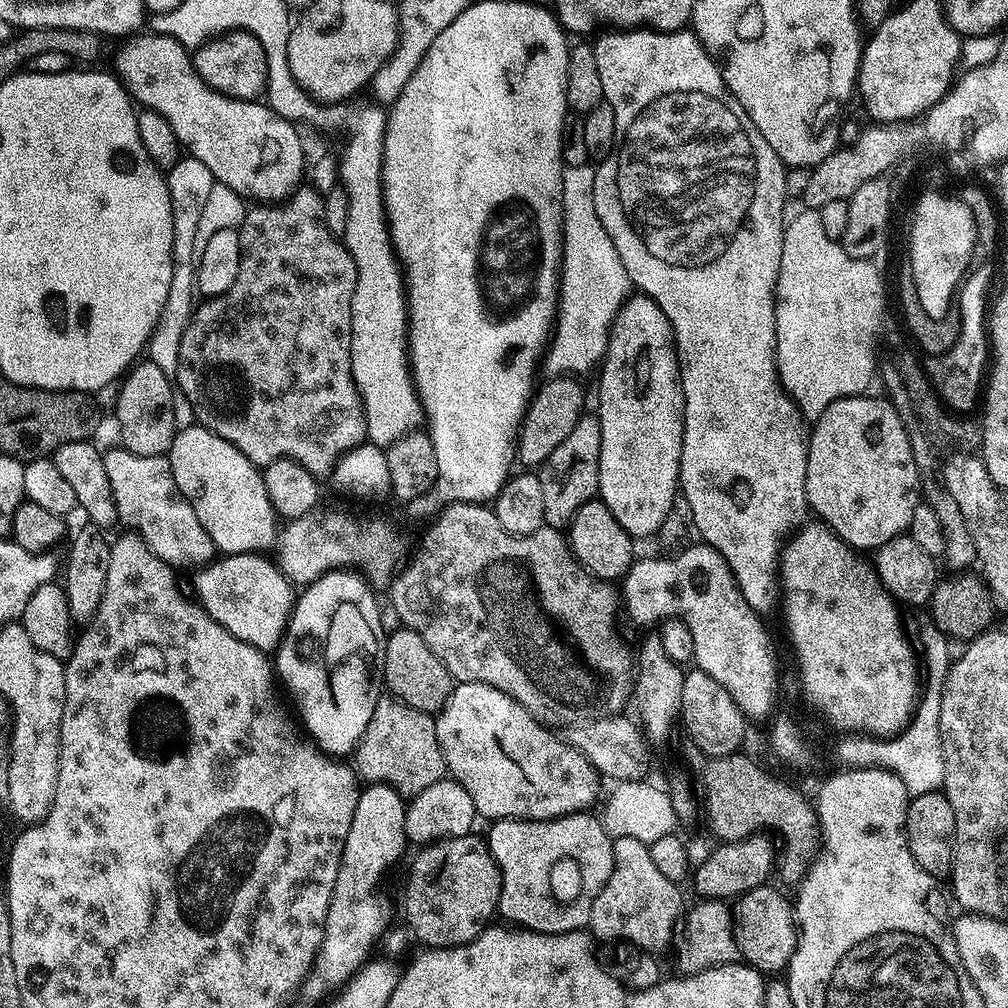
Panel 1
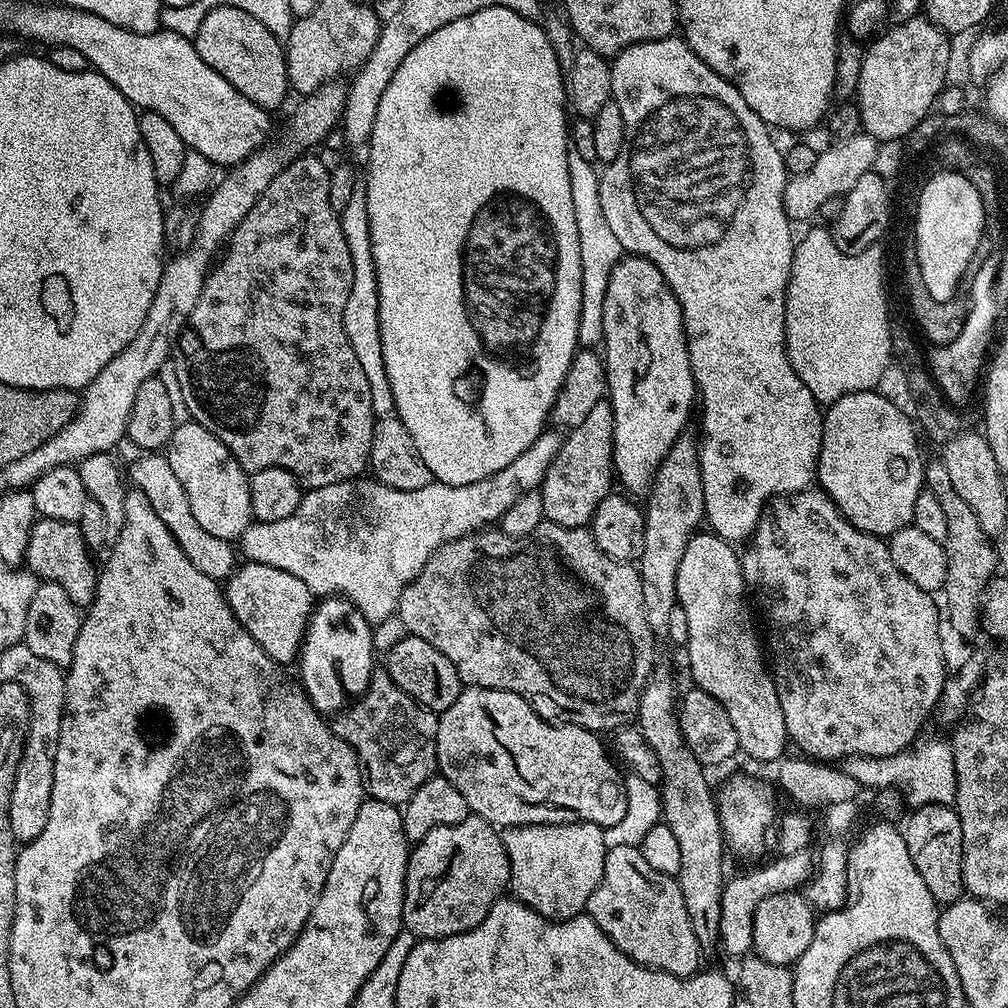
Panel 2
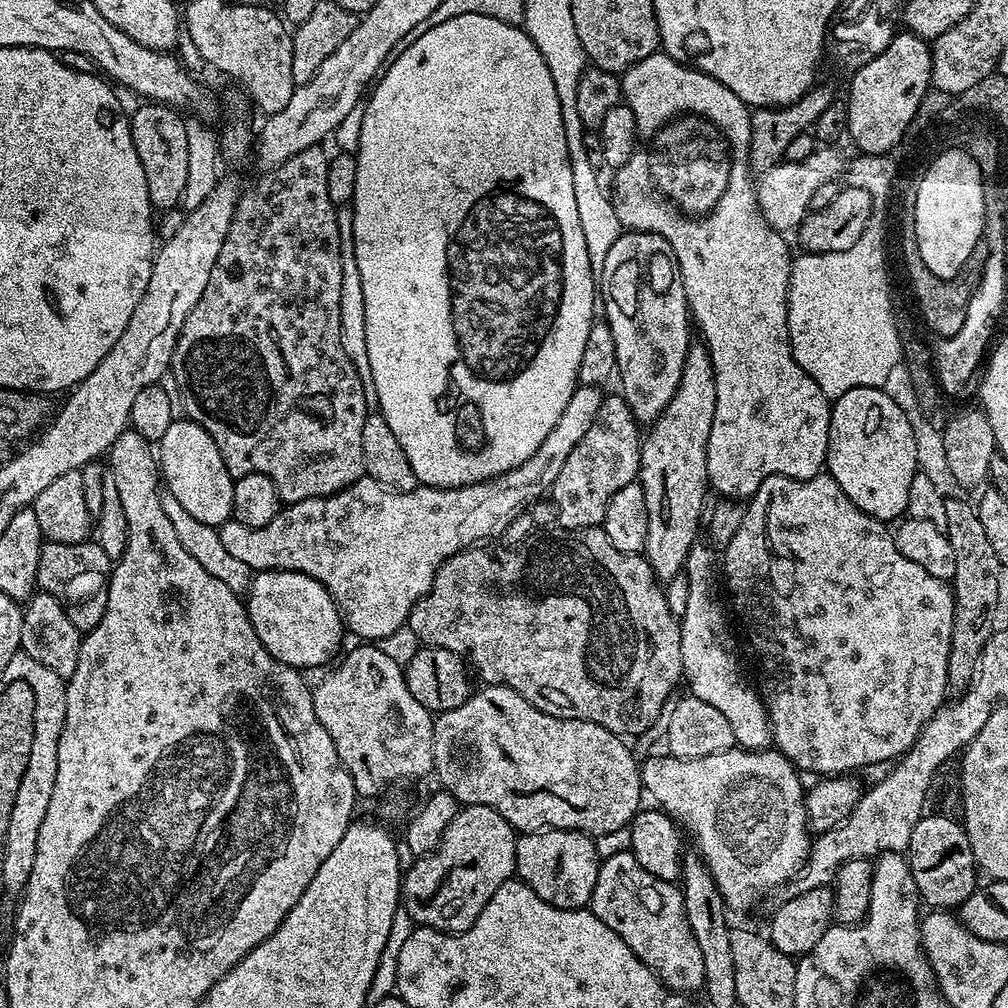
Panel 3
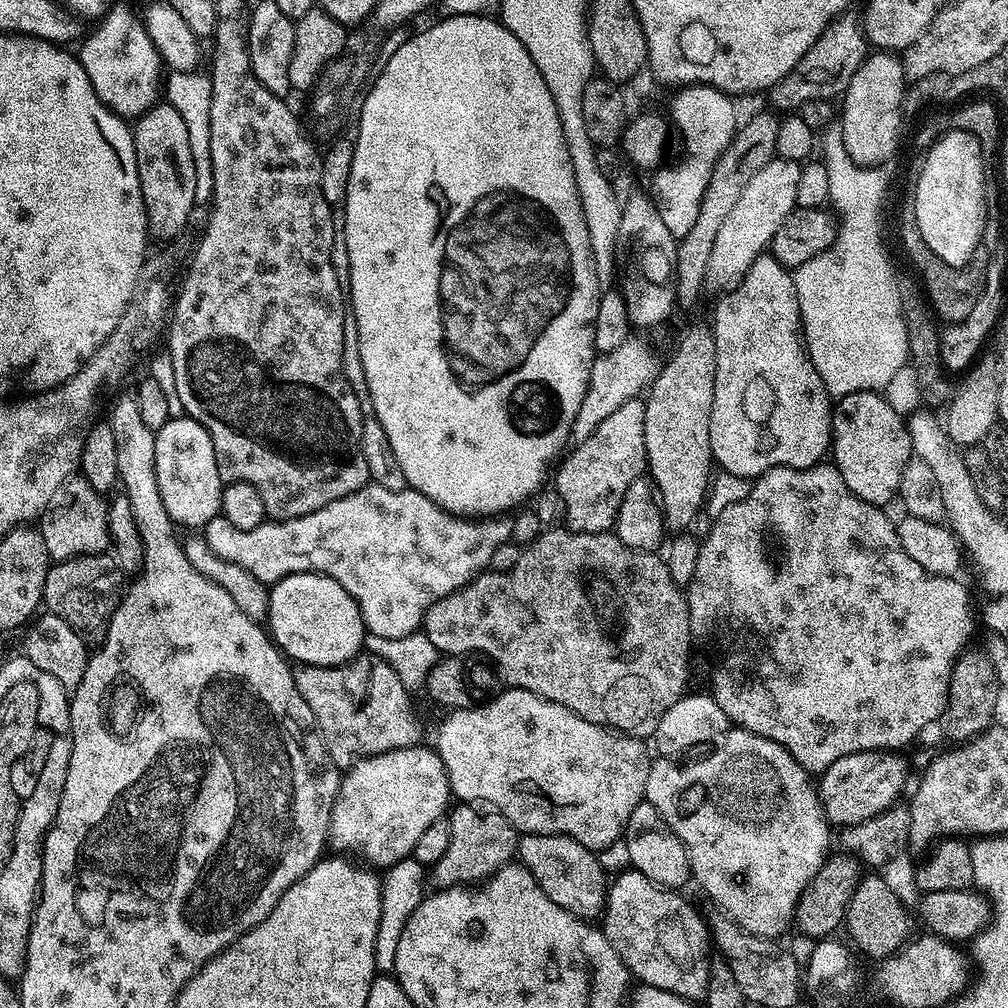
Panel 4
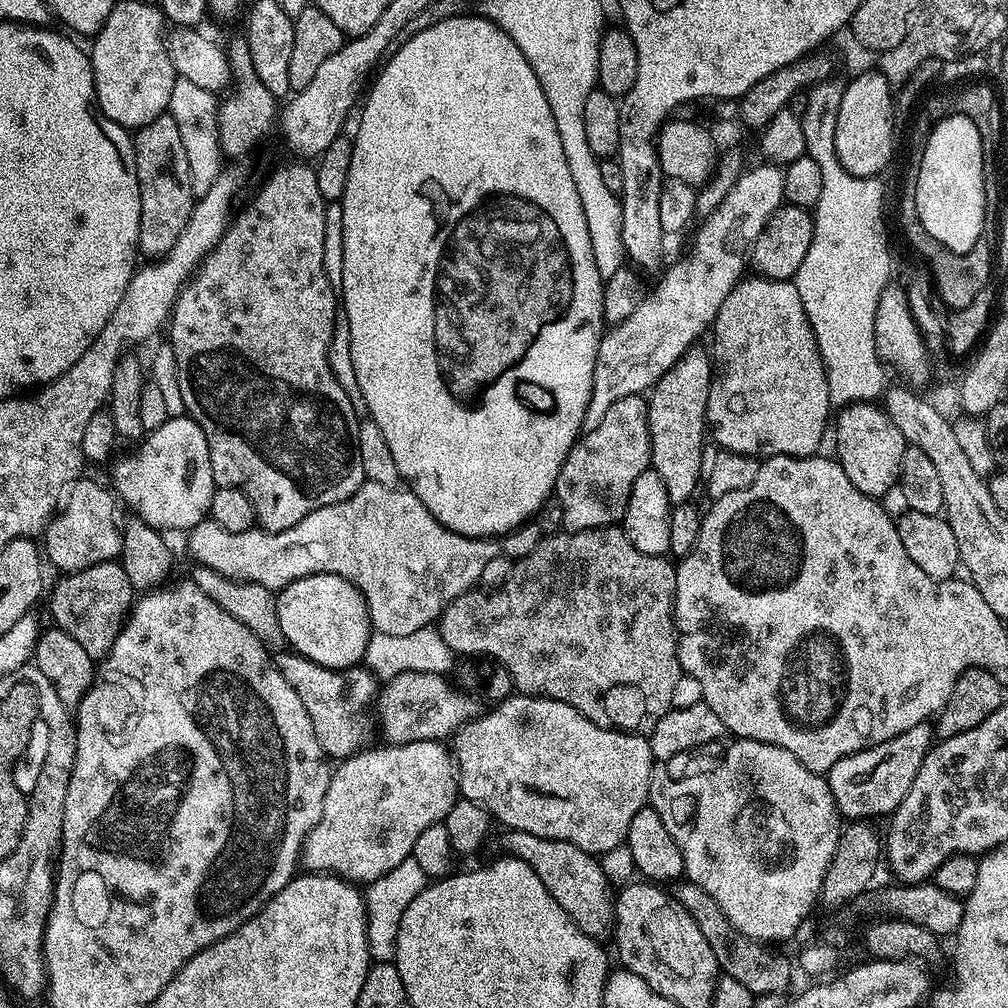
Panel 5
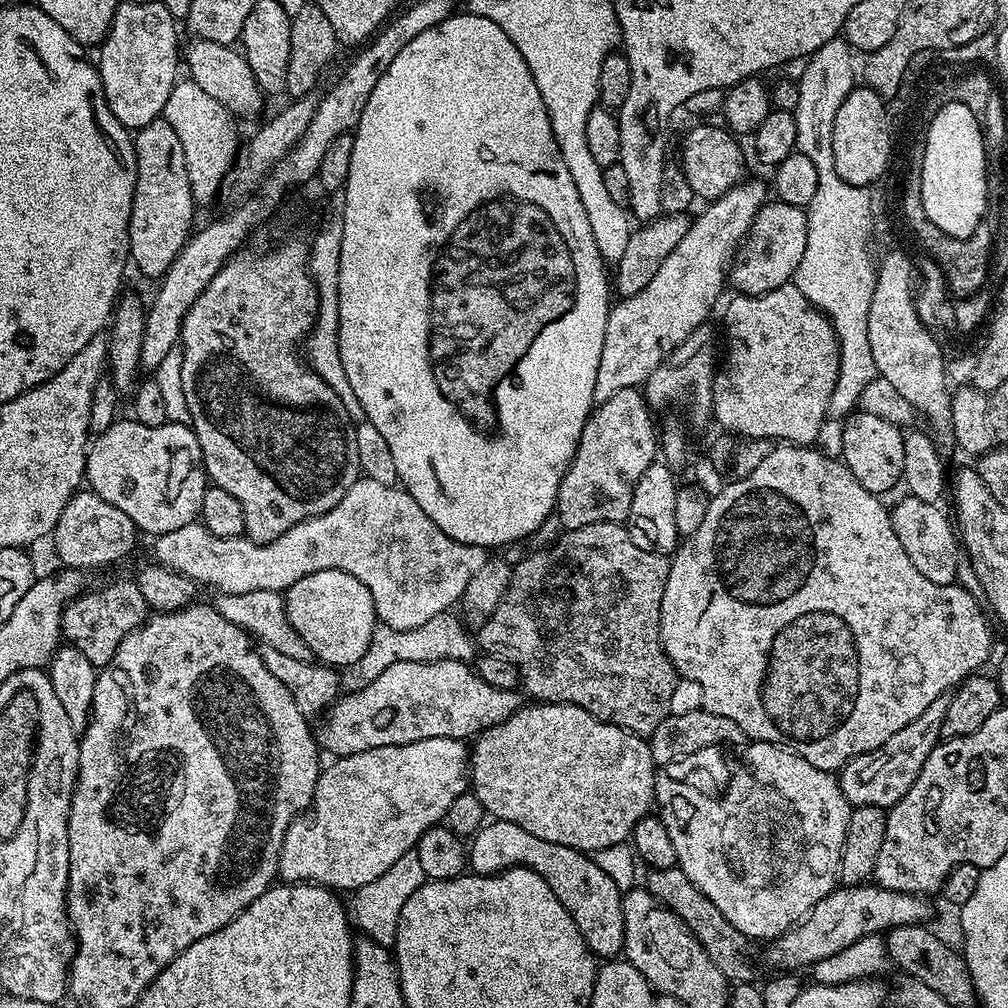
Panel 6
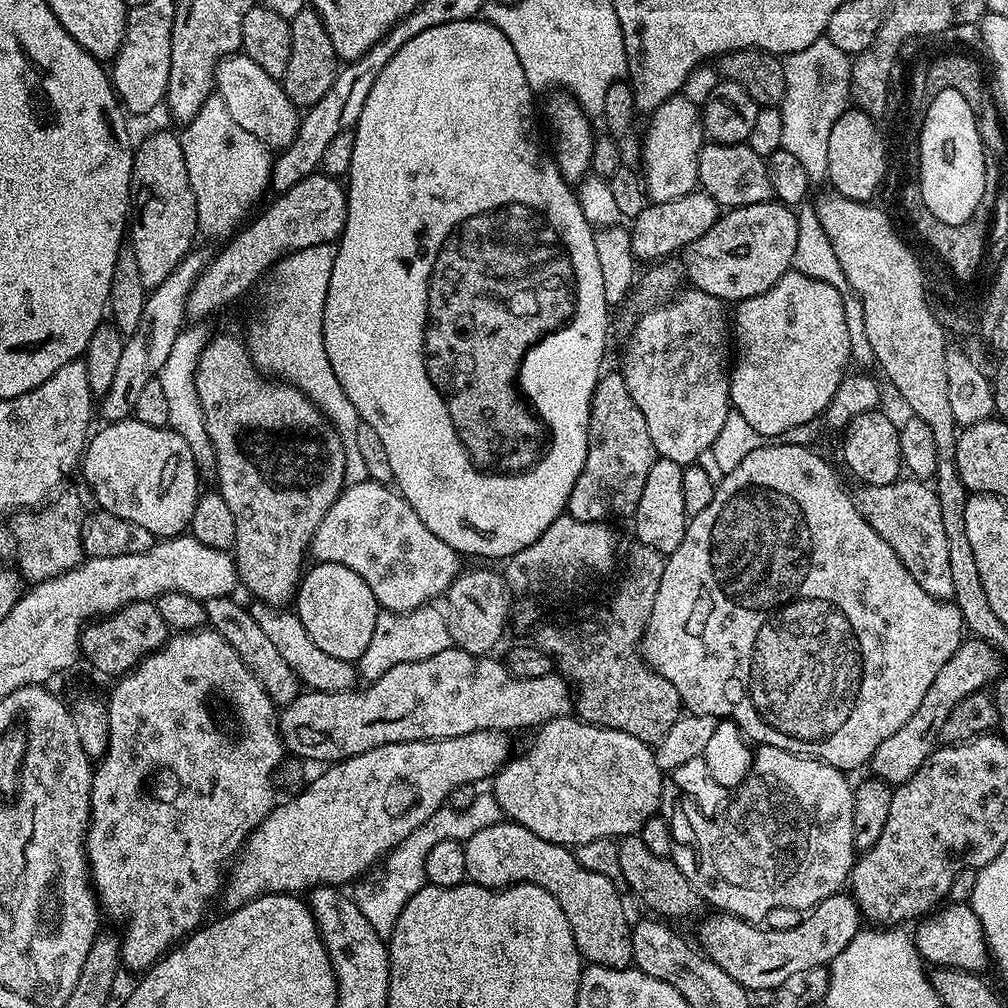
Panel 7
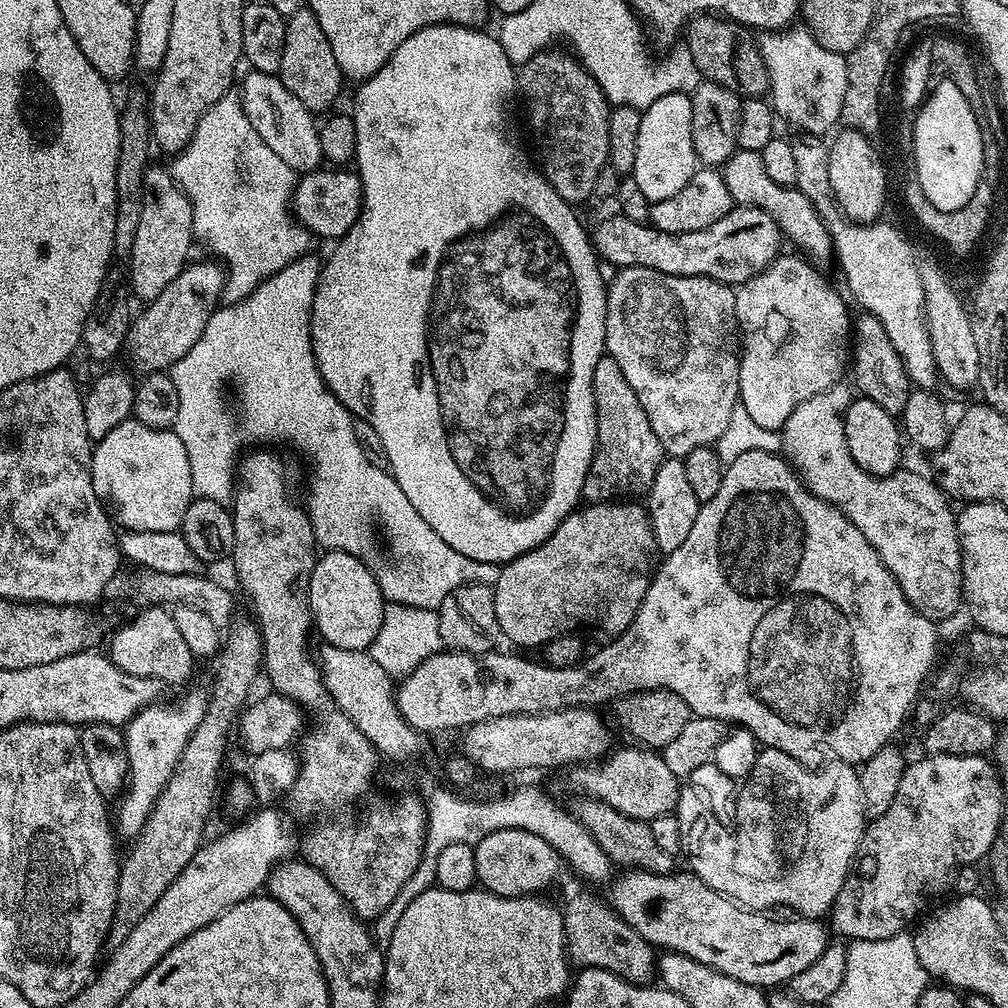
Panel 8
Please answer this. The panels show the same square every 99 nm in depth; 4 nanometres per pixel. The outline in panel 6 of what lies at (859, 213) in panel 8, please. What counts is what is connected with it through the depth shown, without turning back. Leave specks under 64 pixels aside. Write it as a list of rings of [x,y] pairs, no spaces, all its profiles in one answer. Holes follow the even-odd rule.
[[[853,88],[850,94],[846,94],[846,102],[838,106],[838,114],[834,117],[834,146],[832,149],[834,150],[834,170],[838,170],[838,178],[842,178],[842,182],[850,182],[850,186],[864,187],[882,178],[883,172],[886,171],[884,160],[888,157],[888,123],[884,123],[884,112],[881,111],[880,100],[876,100],[872,92],[857,91]]]

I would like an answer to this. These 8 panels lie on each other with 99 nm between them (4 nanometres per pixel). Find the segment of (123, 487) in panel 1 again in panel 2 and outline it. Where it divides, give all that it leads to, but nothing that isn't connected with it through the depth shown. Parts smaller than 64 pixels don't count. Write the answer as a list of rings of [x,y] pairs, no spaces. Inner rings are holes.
[[[144,454],[139,458],[141,460],[136,460],[132,464],[131,483],[133,480],[136,483],[133,485],[138,491],[146,494],[150,506],[154,508],[154,514],[158,514],[158,518],[162,518],[170,534],[174,534],[178,546],[182,548],[182,554],[186,554],[186,558],[190,558],[190,562],[194,562],[194,566],[198,566],[198,570],[202,570],[202,574],[206,574],[211,580],[227,581],[238,567],[238,556],[233,545],[222,538],[214,538],[214,534],[206,534],[206,530],[202,530],[202,525],[195,520],[194,514],[190,514],[186,490],[182,490],[182,482],[178,482],[167,455]]]

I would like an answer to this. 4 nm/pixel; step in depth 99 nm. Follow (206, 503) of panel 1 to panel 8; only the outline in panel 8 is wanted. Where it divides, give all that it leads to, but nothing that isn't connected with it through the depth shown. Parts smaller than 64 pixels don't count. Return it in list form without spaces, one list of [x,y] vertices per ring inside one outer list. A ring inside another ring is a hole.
[[[135,418],[122,422],[122,426],[114,426],[114,430],[110,430],[110,434],[106,434],[106,438],[99,440],[93,447],[92,481],[94,494],[98,494],[100,503],[104,505],[109,517],[121,529],[129,532],[177,531],[194,498],[190,458],[186,458],[186,446],[182,446],[182,438],[178,438],[175,431],[167,428],[154,430],[150,426],[142,426],[142,422]]]

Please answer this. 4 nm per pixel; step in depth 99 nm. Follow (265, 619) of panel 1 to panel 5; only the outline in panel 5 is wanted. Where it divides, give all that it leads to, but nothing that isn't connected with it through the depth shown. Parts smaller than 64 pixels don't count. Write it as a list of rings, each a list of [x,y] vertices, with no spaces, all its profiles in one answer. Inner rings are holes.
[[[334,574],[298,578],[279,589],[276,613],[285,645],[327,668],[359,665],[364,659],[368,638],[374,632],[364,595],[353,584]]]

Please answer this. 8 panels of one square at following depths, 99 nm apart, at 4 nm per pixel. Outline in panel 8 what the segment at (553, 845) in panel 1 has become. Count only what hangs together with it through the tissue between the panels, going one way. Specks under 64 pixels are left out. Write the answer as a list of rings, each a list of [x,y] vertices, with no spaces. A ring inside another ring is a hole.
[[[511,828],[510,830],[494,830],[494,834],[486,834],[486,838],[482,838],[474,845],[474,868],[479,887],[483,891],[493,892],[495,896],[523,896],[525,894],[540,894],[543,893],[543,888],[550,887],[560,876],[559,868],[562,868],[562,861],[560,855],[554,850],[554,846],[550,846],[550,842],[546,842],[546,838],[538,838],[538,834],[530,834],[530,830]],[[568,874],[568,877],[560,884],[560,896],[564,899],[562,903],[562,915],[564,918],[564,943],[568,959],[577,969],[582,968],[601,968],[610,970],[615,976],[621,976],[632,984],[647,985],[648,980],[657,975],[658,956],[652,945],[647,944],[629,924],[608,903],[607,899],[595,896],[588,888],[589,885],[583,879],[575,875]]]

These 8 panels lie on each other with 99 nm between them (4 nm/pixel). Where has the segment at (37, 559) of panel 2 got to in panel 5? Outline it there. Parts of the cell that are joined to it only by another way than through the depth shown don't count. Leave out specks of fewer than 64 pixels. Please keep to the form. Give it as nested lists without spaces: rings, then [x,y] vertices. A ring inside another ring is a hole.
[[[107,560],[59,578],[61,580],[53,586],[52,597],[48,600],[48,608],[56,619],[53,620],[55,627],[70,634],[94,662],[103,660],[114,646],[134,603],[134,589],[130,578],[126,578],[126,570],[116,560]]]

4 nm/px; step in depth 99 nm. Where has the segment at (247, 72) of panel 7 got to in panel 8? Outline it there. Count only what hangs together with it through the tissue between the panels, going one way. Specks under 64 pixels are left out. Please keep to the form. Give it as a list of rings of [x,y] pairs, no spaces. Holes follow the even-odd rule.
[[[248,70],[242,80],[243,76],[239,81],[240,88],[238,84],[238,95],[246,110],[246,118],[250,118],[250,124],[254,130],[258,130],[262,142],[266,142],[266,146],[270,146],[270,150],[274,150],[274,154],[278,154],[278,158],[282,158],[282,162],[286,162],[286,166],[298,174],[321,167],[320,130],[317,121],[312,121],[315,120],[314,113],[302,106],[302,102],[298,102],[290,90],[286,90],[279,75]]]

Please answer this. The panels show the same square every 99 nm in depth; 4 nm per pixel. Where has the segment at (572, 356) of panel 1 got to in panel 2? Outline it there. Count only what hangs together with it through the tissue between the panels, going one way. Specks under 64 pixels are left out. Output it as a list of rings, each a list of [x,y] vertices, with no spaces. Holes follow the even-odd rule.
[[[569,151],[568,169],[570,170],[570,194],[574,198],[574,218],[578,222],[578,242],[582,258],[582,310],[578,334],[580,344],[596,346],[603,341],[602,306],[608,279],[612,267],[621,260],[622,249],[618,238],[610,231],[606,222],[606,214],[602,214],[602,198],[600,197],[600,177],[595,163],[586,162],[576,152]]]

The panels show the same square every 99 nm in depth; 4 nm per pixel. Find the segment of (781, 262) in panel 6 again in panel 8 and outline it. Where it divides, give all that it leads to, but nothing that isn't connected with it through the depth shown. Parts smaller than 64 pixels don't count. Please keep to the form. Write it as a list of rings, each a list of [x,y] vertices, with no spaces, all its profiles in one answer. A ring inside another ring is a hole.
[[[733,206],[725,216],[718,218],[718,222],[714,222],[714,226],[682,234],[670,234],[652,227],[651,223],[639,224],[622,214],[615,215],[602,221],[596,232],[594,228],[590,239],[597,257],[605,265],[613,264],[616,270],[642,266],[662,274],[705,276],[729,286],[741,286],[769,268],[781,251],[780,227],[761,208]]]

